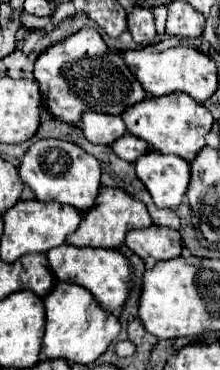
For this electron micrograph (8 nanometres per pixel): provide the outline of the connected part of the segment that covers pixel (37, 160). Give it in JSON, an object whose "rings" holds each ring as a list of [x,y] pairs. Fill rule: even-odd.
{"rings":[[[40,139],[28,147],[18,165],[20,179],[34,191],[38,201],[68,203],[80,211],[88,211],[100,189],[100,163],[82,147],[60,139]]]}

